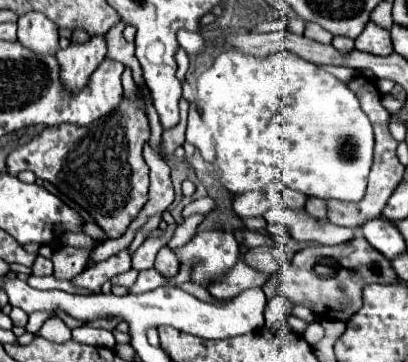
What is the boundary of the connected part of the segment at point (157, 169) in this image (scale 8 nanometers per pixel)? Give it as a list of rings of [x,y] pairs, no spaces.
[[[145,144],[145,160],[151,168],[151,186],[149,186],[149,200],[143,206],[143,210],[139,212],[137,220],[129,226],[133,230],[139,230],[151,216],[155,216],[157,212],[163,212],[169,208],[169,204],[173,202],[173,184],[169,178],[169,166],[165,164],[165,160],[161,160],[161,156],[157,152],[151,152],[151,144]]]

